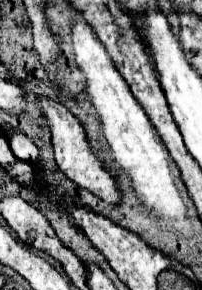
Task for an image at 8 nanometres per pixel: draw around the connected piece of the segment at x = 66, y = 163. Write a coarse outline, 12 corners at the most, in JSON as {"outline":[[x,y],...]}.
{"outline":[[39,98],[55,162],[75,184],[119,204],[115,176],[93,154],[81,122]]}

